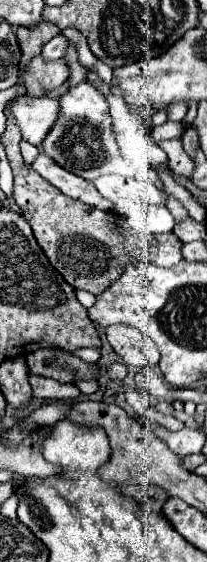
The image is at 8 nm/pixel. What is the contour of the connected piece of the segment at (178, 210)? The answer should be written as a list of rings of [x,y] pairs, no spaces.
[[[164,194],[166,196],[166,208],[172,212],[172,216],[176,218],[176,220],[182,220],[184,216],[188,216],[188,212],[184,210],[184,206],[178,202],[178,200],[174,200],[172,196],[168,196],[168,194]]]

